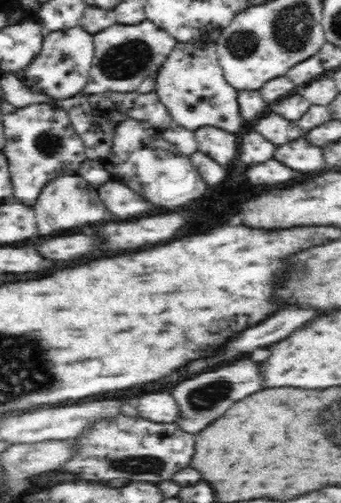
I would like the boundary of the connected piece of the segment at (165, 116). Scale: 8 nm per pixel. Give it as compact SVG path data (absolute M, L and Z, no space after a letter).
M84 90L69 97L52 97L57 106L69 112L75 132L82 138L85 153L89 160L106 158L112 152L113 141L116 135L116 126L124 120L144 120L156 128L168 130L178 128L170 109L162 103L158 93L154 90L142 92L134 91L104 91L99 93L84 93Z

